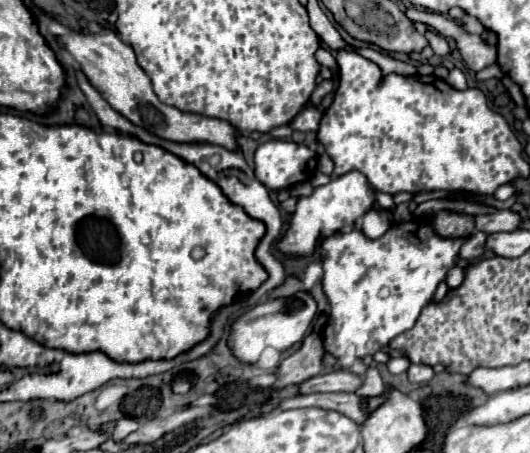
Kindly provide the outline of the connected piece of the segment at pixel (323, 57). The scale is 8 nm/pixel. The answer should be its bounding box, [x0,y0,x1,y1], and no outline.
[316,47,338,89]

